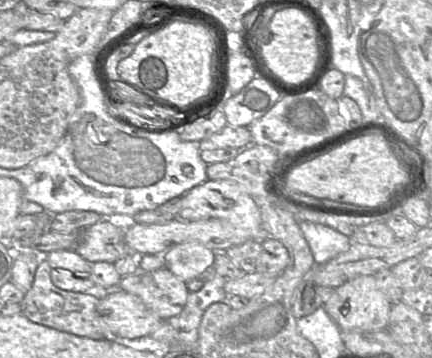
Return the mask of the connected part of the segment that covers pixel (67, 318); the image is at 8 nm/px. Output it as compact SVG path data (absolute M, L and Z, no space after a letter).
M41 258L36 269L31 288L20 302L21 313L30 321L94 340L111 338L103 328L97 305L100 298L81 292L66 291L55 286L51 280L51 268L45 258Z

